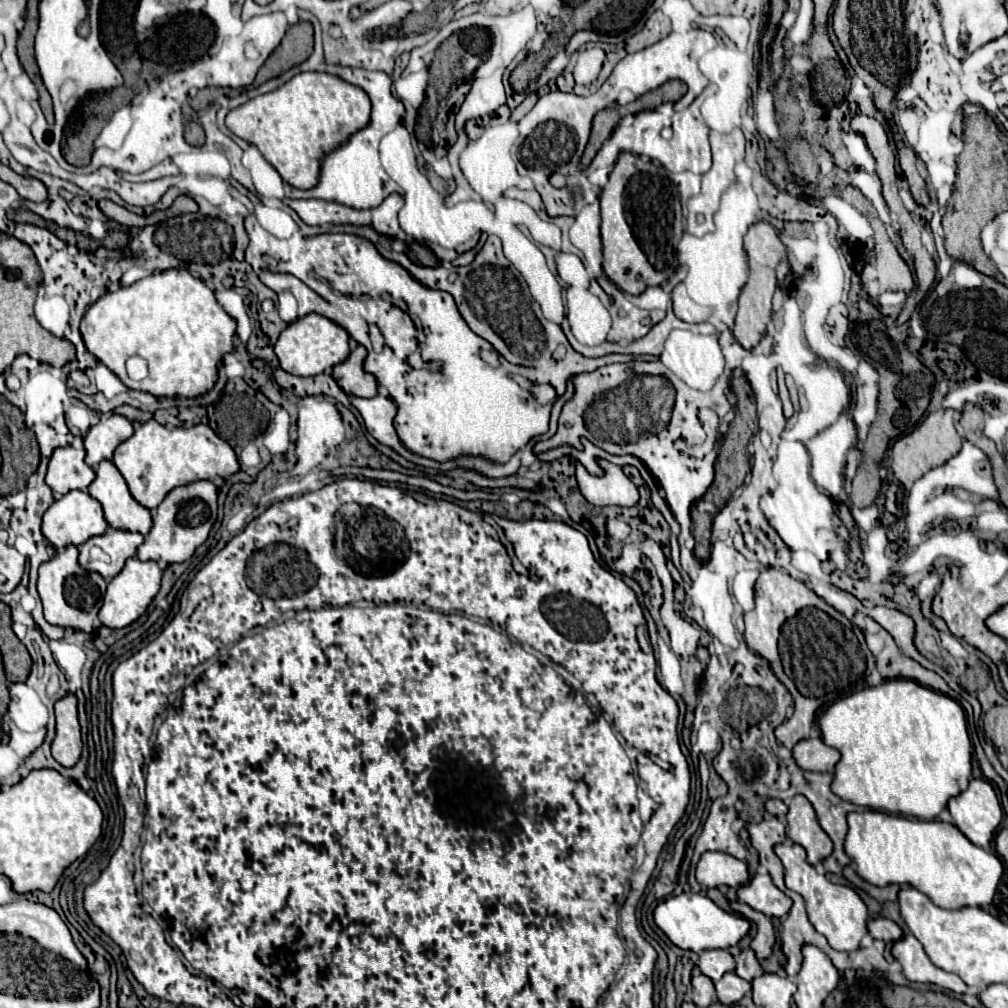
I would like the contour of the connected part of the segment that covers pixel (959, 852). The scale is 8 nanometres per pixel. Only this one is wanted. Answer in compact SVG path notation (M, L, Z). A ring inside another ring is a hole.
M883 811L849 813L849 833L845 837L845 853L857 863L857 873L871 885L885 887L889 883L911 885L925 893L937 907L961 909L961 907L987 907L993 901L999 879L1003 875L1001 859L983 847L973 845L955 825L943 821L907 819L901 815L887 815Z

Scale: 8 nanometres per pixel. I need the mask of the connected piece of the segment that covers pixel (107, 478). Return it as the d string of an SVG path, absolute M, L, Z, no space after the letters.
M103 461L97 465L95 475L95 481L89 485L89 495L101 503L107 523L113 529L147 535L153 523L151 511L131 497L119 469L111 461Z

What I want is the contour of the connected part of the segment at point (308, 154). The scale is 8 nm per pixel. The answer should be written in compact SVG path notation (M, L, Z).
M309 71L295 75L271 93L231 109L225 117L225 125L237 137L253 143L289 185L311 189L317 183L321 155L339 147L349 135L367 125L369 113L371 103L361 87L331 73Z

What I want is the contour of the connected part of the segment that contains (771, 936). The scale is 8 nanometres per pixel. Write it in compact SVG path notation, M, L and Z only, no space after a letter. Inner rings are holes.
M735 901L731 903L731 909L743 917L749 917L749 921L753 921L757 925L757 935L755 939L751 941L751 949L755 951L757 959L767 959L775 947L775 929L771 925L771 919L765 917L763 913L751 909L749 905L741 903L741 901Z

